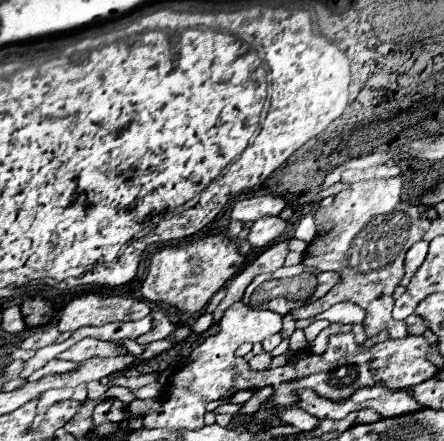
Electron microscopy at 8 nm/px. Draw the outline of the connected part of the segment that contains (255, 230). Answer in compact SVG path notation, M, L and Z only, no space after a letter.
M262 217L258 219L248 235L248 243L252 247L268 247L274 239L278 239L284 229L286 229L286 221L280 217Z

